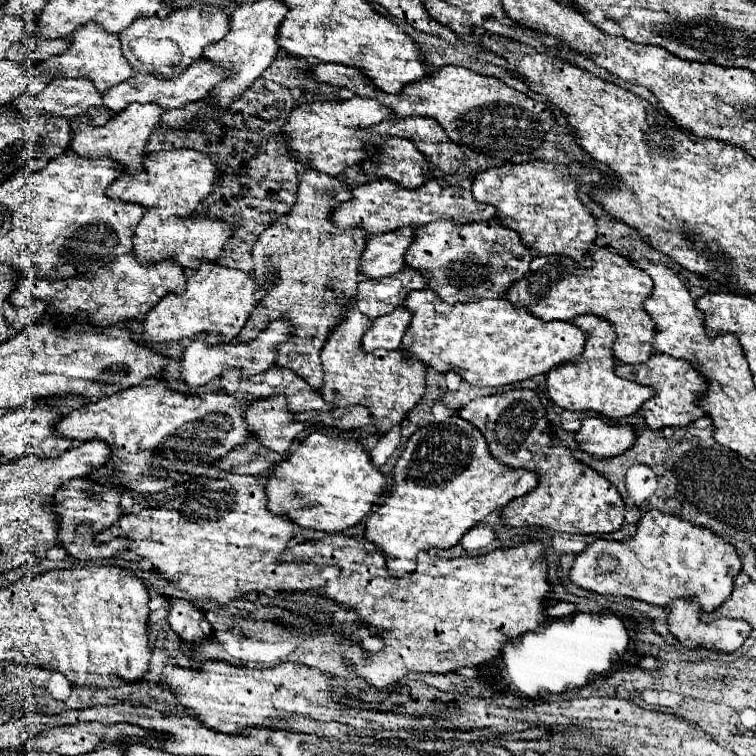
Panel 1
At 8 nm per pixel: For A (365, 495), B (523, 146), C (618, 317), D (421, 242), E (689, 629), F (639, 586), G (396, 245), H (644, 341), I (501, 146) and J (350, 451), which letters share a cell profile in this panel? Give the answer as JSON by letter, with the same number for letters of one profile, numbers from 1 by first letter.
{"A":1,"B":2,"C":3,"D":4,"E":5,"F":6,"G":7,"H":3,"I":2,"J":1}

